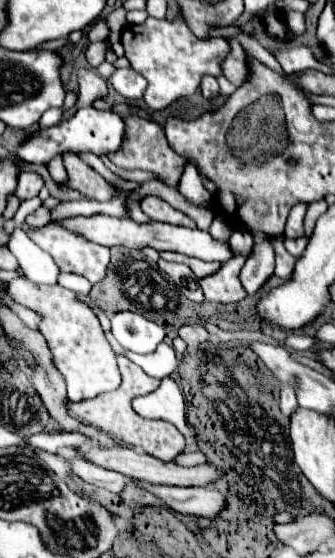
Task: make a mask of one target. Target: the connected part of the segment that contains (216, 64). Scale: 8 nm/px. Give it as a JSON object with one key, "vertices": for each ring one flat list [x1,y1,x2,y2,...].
{"vertices":[[182,16,178,21,158,21,148,17,144,25,126,25,120,41,132,69,148,79,144,101,150,109,164,109,180,97,190,97,198,89,204,75,222,75,222,59,230,53,230,45,222,37,196,39]]}

